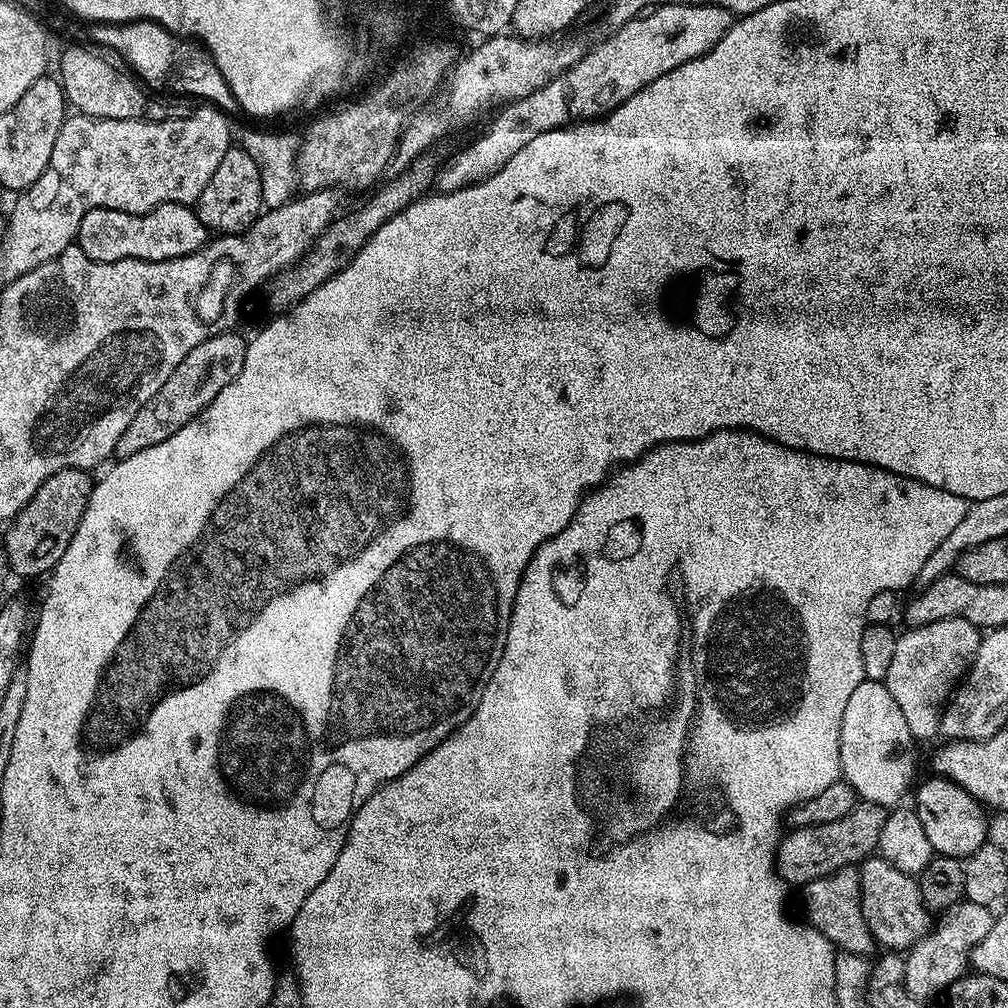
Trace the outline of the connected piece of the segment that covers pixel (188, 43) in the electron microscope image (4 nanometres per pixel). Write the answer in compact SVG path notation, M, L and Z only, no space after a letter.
M136 20L133 24L92 24L89 29L88 36L92 39L89 41L97 48L116 53L149 89L169 88L172 91L169 93L200 99L225 114L241 111L226 78L222 78L222 70L218 70L203 44L176 36L149 20Z

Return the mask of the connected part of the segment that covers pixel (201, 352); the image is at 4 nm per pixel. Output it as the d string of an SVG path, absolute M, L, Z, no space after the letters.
M236 330L219 332L216 336L206 338L206 342L194 346L194 350L190 350L190 354L178 362L178 370L166 378L162 390L158 390L158 394L154 394L154 398L150 398L150 402L138 410L134 422L130 422L126 434L122 434L118 440L115 455L123 458L138 454L138 450L158 446L158 442L166 442L166 438L178 434L182 426L198 418L198 414L202 414L202 410L206 410L206 406L210 406L210 402L222 394L222 386L230 386L230 382L238 378L246 362L247 349L248 340L240 337Z

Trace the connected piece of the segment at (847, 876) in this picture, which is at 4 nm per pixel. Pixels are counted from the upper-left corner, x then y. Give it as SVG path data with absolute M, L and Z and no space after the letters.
M859 867L843 868L822 878L814 878L814 882L803 885L802 892L804 908L808 911L807 923L817 928L839 951L866 957L871 957L877 951L876 940L860 909Z

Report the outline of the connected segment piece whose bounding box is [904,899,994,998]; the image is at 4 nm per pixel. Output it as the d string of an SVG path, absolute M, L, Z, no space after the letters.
M963 899L939 913L934 927L906 952L906 978L904 984L912 994L921 998L936 996L948 989L956 980L965 975L970 964L972 947L980 944L994 919L993 909L987 904L975 904Z

